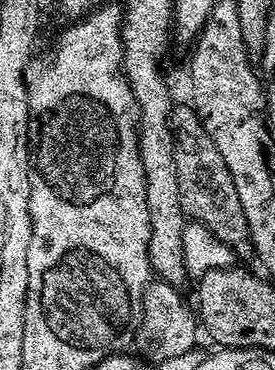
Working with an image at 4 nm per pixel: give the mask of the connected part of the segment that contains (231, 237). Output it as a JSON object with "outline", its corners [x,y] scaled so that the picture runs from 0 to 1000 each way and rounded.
{"outline":[[[745,365],[727,368],[713,392],[684,397],[636,427],[636,454],[651,470],[651,535],[669,589],[713,597],[749,627],[771,630],[800,657],[865,668],[898,662],[905,632],[891,603],[891,576],[876,570],[876,543],[847,505],[833,451],[804,430],[804,408]]]}

